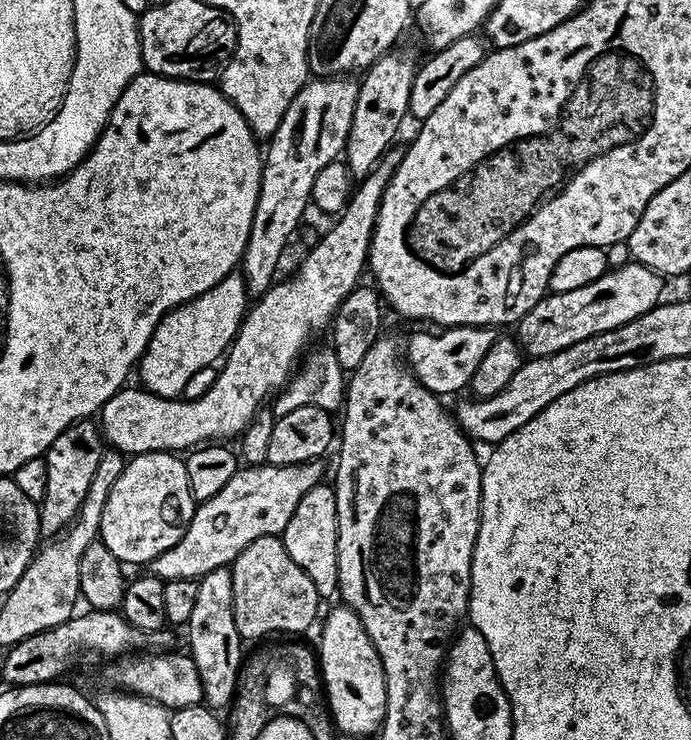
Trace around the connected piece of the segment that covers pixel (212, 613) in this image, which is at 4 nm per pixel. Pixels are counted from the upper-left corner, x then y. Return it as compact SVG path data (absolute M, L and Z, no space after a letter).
M227 567L214 570L200 577L198 598L190 614L186 631L188 631L188 648L194 666L202 678L204 704L213 710L227 709L236 695L236 683L242 667L240 644L242 637L234 622L234 586L232 574Z

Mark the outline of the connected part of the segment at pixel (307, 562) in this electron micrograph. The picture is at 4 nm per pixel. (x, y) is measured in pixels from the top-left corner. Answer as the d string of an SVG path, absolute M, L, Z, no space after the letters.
M331 483L316 484L306 494L302 494L302 502L294 506L294 514L290 522L286 522L286 530L282 534L286 554L302 566L306 578L314 582L314 590L322 598L337 595L338 582L338 506L336 490Z

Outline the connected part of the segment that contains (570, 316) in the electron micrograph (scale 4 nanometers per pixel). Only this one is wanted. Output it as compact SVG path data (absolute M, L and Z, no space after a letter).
M627 262L604 272L602 278L569 292L552 292L539 300L518 322L518 343L529 357L549 356L582 338L614 330L661 303L665 281L659 272L635 262Z

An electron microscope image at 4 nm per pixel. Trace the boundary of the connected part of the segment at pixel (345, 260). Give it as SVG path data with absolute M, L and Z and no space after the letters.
M389 147L367 176L353 187L348 204L339 213L340 221L309 250L300 269L289 280L273 283L245 311L244 321L219 365L214 386L202 398L193 400L156 396L142 386L119 388L98 413L105 445L128 458L147 452L184 454L209 442L228 442L231 436L239 437L248 429L257 410L265 407L264 399L280 392L288 383L307 340L331 325L340 303L361 283L380 199L404 157L405 149L396 147Z

